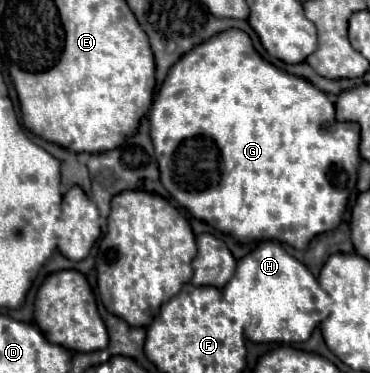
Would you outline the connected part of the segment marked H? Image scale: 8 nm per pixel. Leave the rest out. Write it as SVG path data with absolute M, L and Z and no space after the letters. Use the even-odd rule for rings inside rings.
M263 241L243 259L239 259L233 279L219 291L221 291L221 299L215 303L217 313L235 321L237 327L243 327L245 341L250 340L255 343L307 341L313 329L327 317L329 307L331 307L331 297L327 297L327 293L319 287L313 273L305 265L301 265L295 257L291 257L277 241Z

